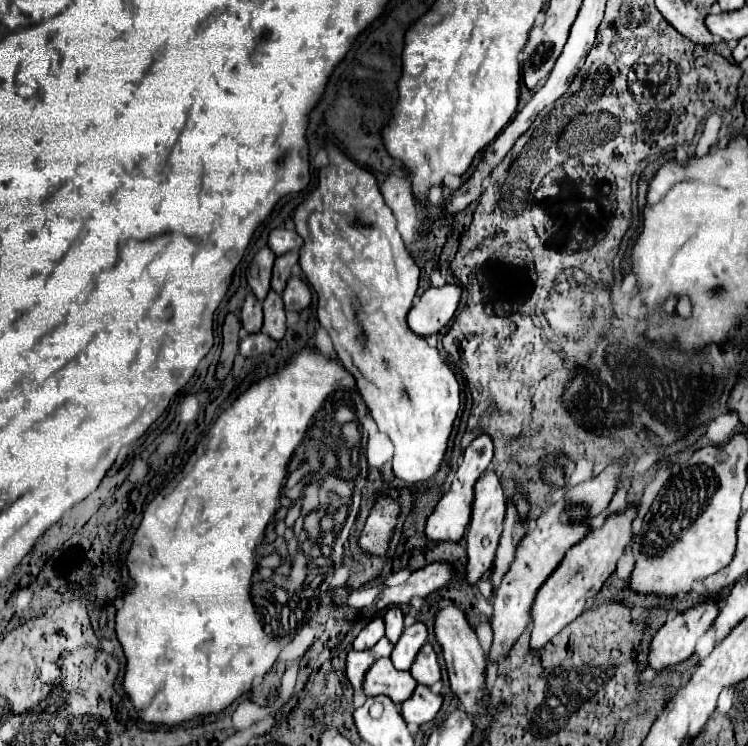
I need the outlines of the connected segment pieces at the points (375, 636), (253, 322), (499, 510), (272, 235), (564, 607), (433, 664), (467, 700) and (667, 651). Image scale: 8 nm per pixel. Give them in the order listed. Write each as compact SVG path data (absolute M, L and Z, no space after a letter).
M377 616L359 632L359 636L353 642L353 648L355 650L367 650L373 644L377 644L381 638L383 638L383 618Z
M253 292L247 294L243 308L241 308L241 322L247 332L259 332L263 324L263 312L261 312L261 302L255 298Z
M487 470L479 476L475 484L475 500L473 500L473 516L471 516L471 530L467 536L467 582L475 584L479 582L493 564L495 550L499 544L499 536L503 530L503 518L505 518L505 496L499 482L499 476L493 470Z
M273 228L269 232L269 238L267 238L267 244L269 248L281 256L293 248L297 248L301 244L301 236L295 232L295 230L285 230L285 228Z
M627 508L625 512L611 514L601 530L591 530L581 542L577 542L565 554L563 562L557 570L547 578L547 582L539 588L533 608L531 608L531 640L529 648L539 650L549 642L561 628L571 624L577 616L583 614L587 598L595 598L595 594L603 588L605 580L615 572L619 558L623 556L625 546L631 542L631 522L635 518L635 510Z
M425 644L419 650L419 654L417 654L409 672L417 680L417 684L423 684L423 686L431 686L441 678L441 668L439 668L439 662L437 662L437 654L435 654L431 644Z
M457 606L441 608L435 614L435 640L441 646L441 652L443 652L443 658L447 664L447 672L449 672L449 680L451 680L451 688L459 696L459 704L463 706L465 712L469 712L469 716L473 716L475 728L483 730L483 726L489 724L487 706L485 706L487 658L485 658L485 652L481 648L481 642L479 642L475 630L469 626L469 622L465 618L465 612L459 610Z
M701 602L695 608L683 612L683 614L675 614L673 618L669 618L653 636L653 640L649 642L649 654L647 654L647 666L651 666L653 672L659 672L661 668L669 668L675 666L679 662L685 662L687 658L691 658L695 654L695 644L697 640L709 630L709 626L713 624L715 616L719 612L717 602Z

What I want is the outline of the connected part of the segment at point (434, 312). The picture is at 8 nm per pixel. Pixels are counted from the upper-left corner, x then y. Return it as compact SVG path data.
M459 284L427 288L421 294L417 306L409 310L409 316L407 316L409 328L413 328L413 332L417 332L419 336L437 334L441 328L449 324L449 320L457 312L461 294L463 294L463 288Z

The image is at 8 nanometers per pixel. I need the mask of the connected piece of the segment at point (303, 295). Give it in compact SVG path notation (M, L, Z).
M291 276L283 290L283 302L287 310L301 310L307 308L311 302L311 292L307 284L299 276Z

